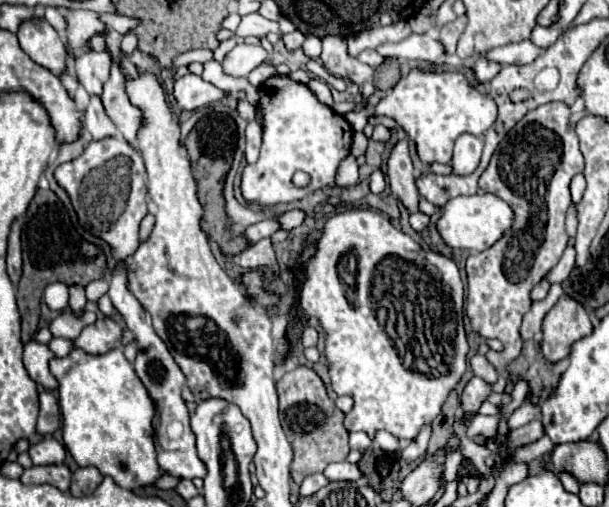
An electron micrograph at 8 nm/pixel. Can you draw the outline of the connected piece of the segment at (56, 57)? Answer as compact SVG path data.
M46 20L24 22L18 30L20 48L58 78L66 72L66 44Z

